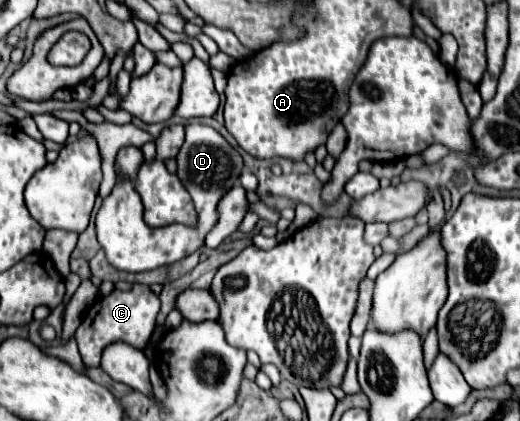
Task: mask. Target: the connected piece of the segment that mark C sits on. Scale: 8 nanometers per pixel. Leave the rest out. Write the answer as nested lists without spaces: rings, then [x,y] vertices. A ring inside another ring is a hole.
[[[134,283],[132,289],[128,291],[114,289],[110,295],[96,299],[90,305],[90,309],[84,313],[82,323],[76,329],[76,341],[84,365],[98,367],[102,359],[102,351],[116,341],[124,341],[132,347],[144,349],[156,329],[158,313],[160,313],[160,299],[150,291],[148,285],[140,285],[140,283]]]

